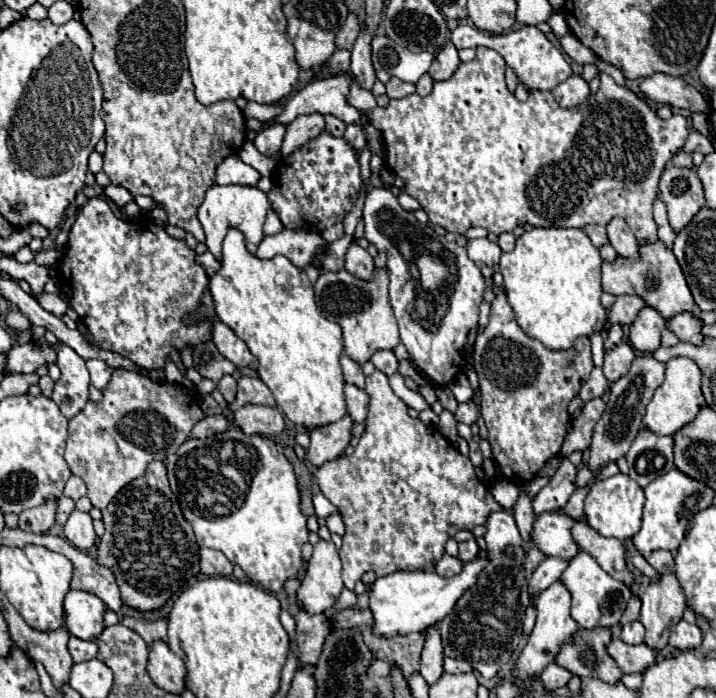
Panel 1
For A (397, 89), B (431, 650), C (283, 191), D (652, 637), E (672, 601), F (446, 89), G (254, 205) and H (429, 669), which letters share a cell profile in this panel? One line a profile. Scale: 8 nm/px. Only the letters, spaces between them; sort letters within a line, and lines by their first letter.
A
B H
C
D E
F
G

